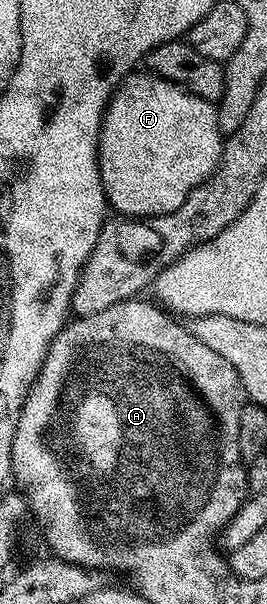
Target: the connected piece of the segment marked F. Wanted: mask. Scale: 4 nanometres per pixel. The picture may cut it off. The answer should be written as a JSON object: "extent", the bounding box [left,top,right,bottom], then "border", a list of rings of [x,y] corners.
{"extent":[99,70,224,218],"border":[[[146,70],[127,77],[111,95],[103,125],[99,131],[99,173],[107,203],[123,218],[150,218],[175,212],[189,198],[191,191],[205,182],[219,165],[224,133],[212,101],[195,96],[180,84]]]}

